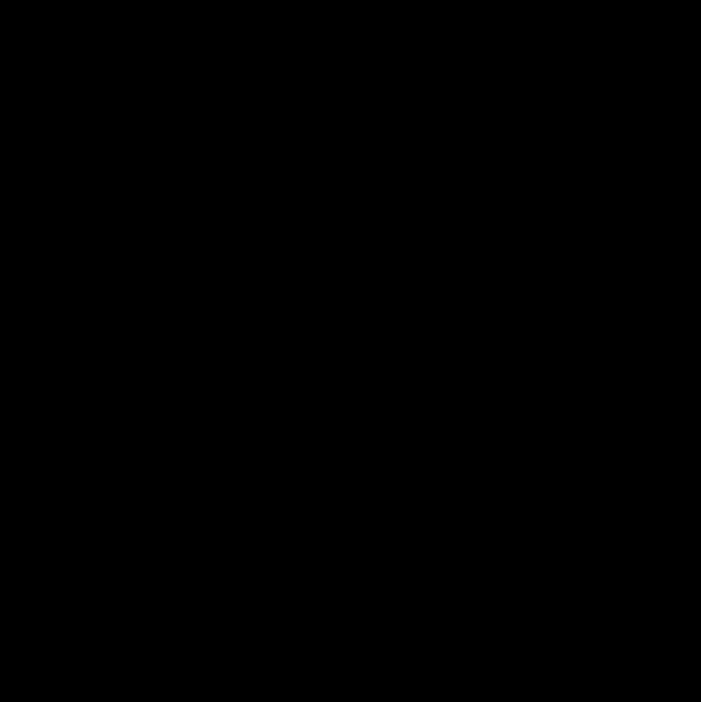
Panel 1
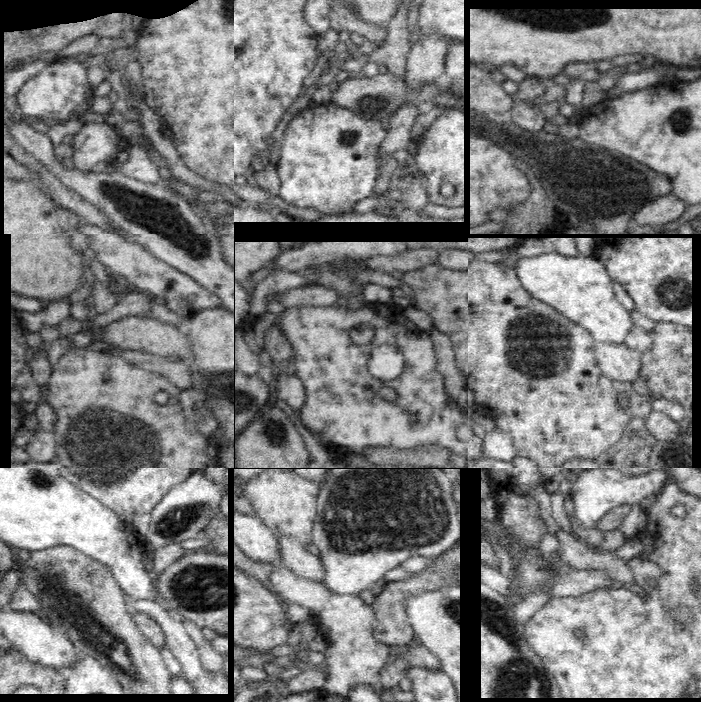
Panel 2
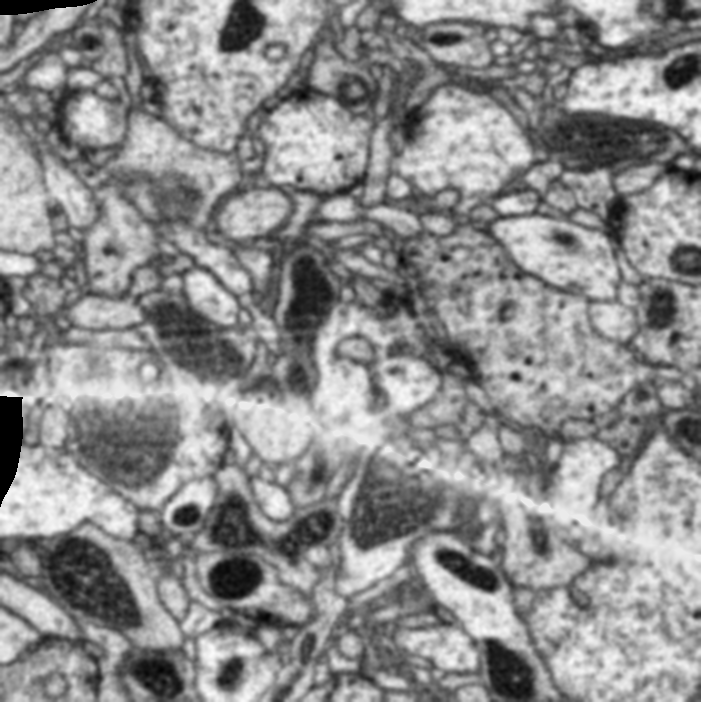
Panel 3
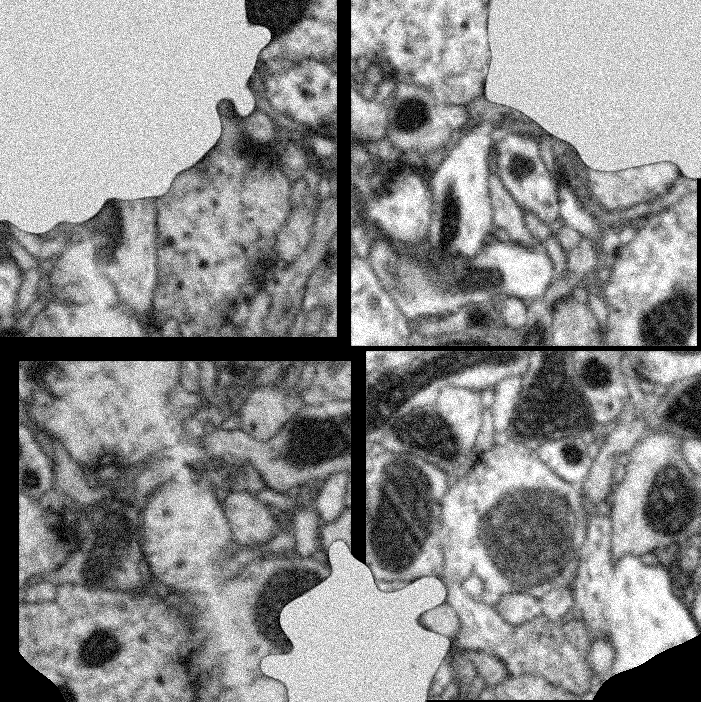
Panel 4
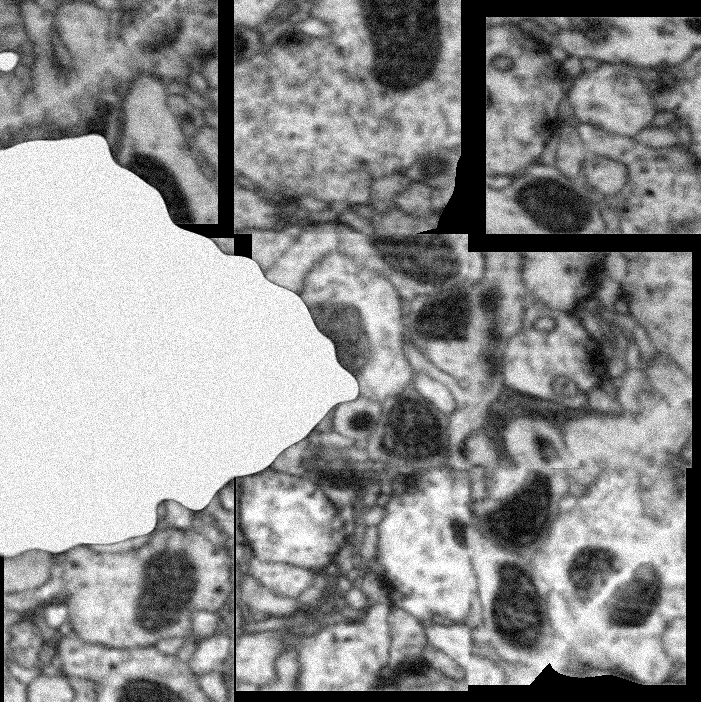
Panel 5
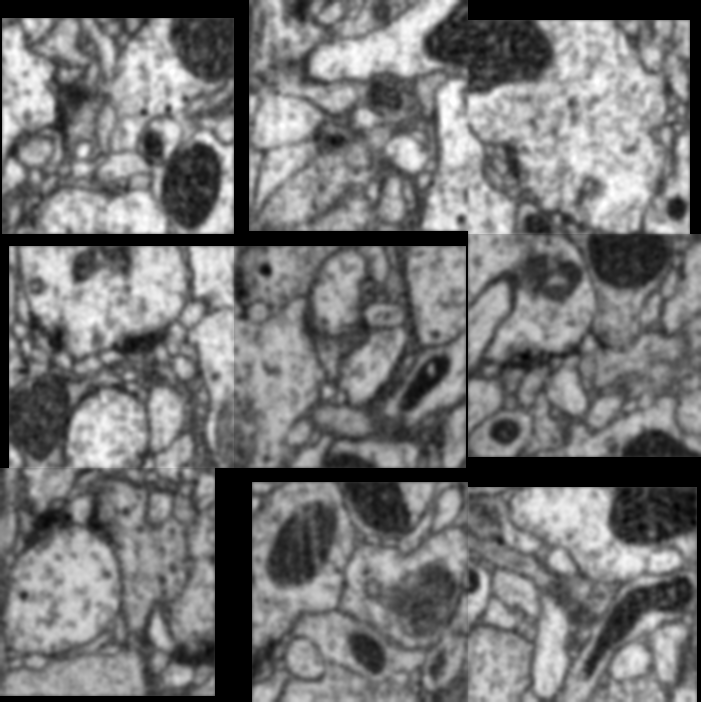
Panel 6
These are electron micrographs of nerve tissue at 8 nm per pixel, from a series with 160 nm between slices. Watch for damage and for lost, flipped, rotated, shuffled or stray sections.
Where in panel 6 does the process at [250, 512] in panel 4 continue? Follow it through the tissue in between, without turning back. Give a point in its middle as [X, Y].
[166, 411]

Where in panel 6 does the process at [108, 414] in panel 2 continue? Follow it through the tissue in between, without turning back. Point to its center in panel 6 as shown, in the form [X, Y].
[418, 592]

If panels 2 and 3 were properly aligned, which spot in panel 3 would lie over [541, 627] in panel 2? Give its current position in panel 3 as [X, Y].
[550, 609]

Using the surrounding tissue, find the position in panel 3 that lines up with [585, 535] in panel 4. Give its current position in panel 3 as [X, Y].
[103, 487]

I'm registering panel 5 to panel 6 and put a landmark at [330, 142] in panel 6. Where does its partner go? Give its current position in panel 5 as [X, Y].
[50, 67]

